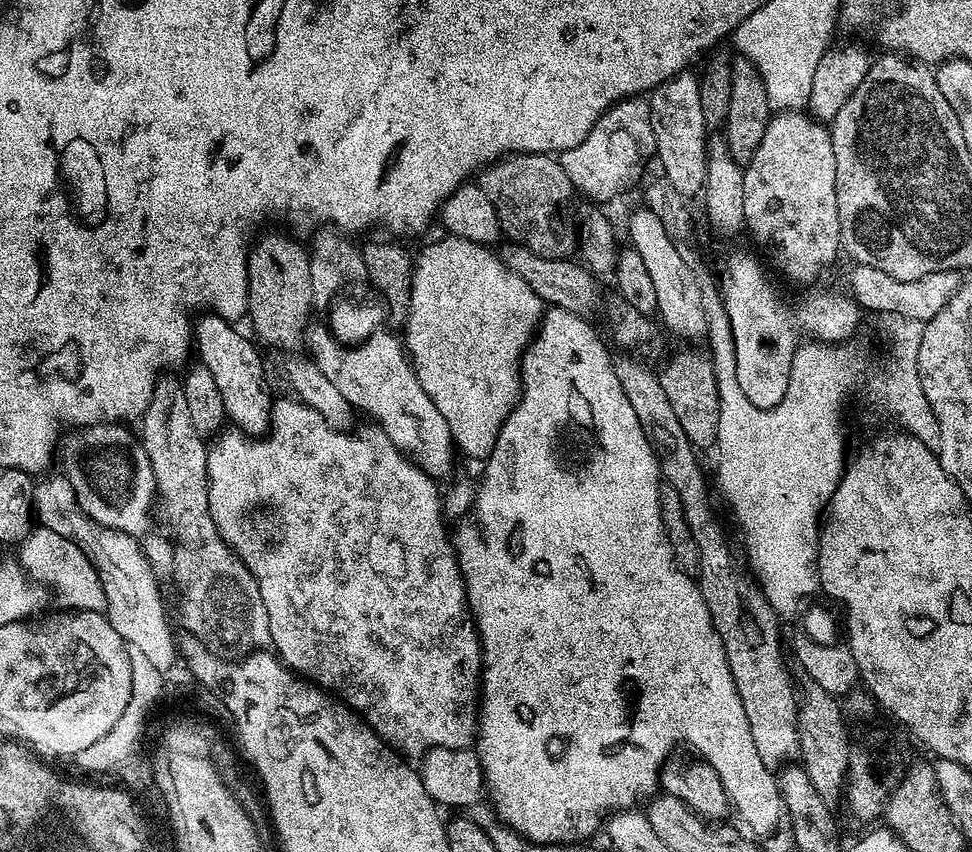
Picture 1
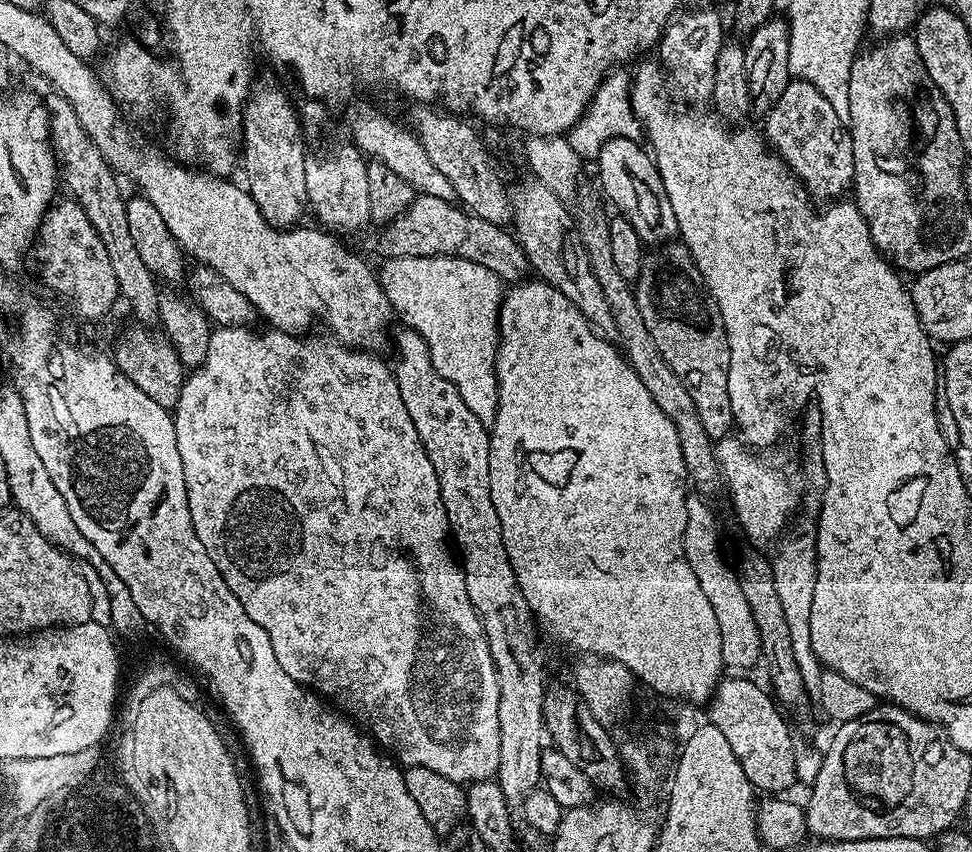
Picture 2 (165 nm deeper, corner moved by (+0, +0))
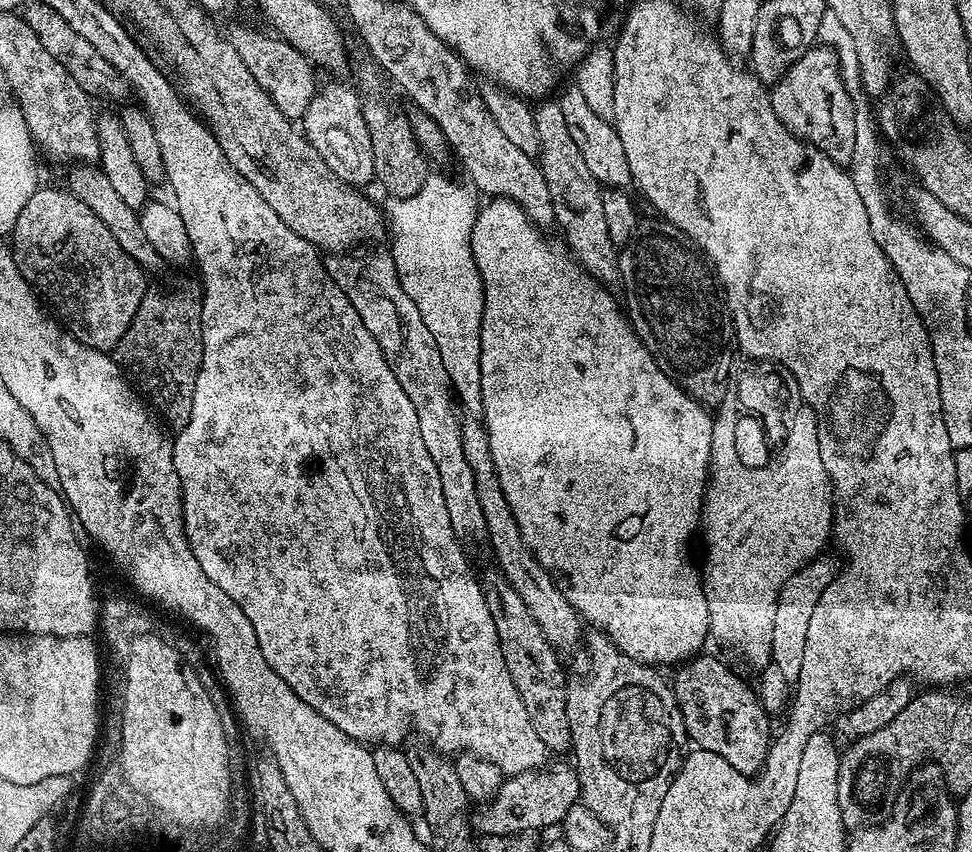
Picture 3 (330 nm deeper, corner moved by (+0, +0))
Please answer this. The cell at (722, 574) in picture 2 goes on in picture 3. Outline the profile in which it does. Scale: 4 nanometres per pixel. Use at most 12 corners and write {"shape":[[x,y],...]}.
{"shape":[[712,422],[708,626],[772,663],[784,583],[832,536],[820,422],[744,472]]}

